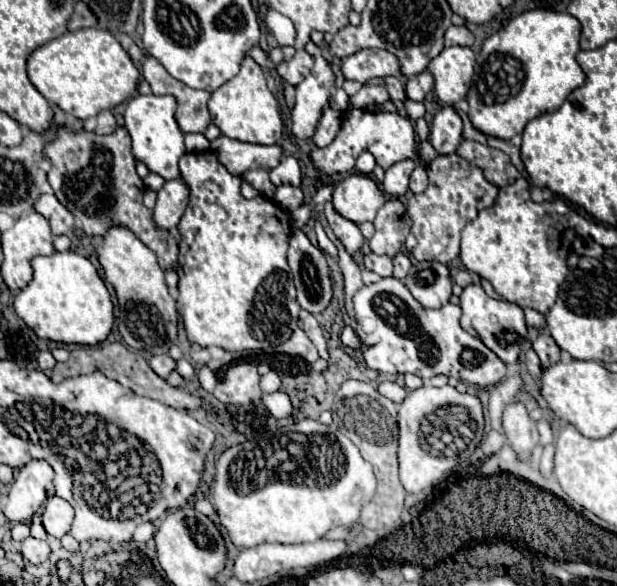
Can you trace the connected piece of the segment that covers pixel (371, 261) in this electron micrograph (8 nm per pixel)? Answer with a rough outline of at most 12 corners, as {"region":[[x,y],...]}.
{"region":[[367,253],[365,269],[381,275],[393,275],[393,263],[387,255]]}

